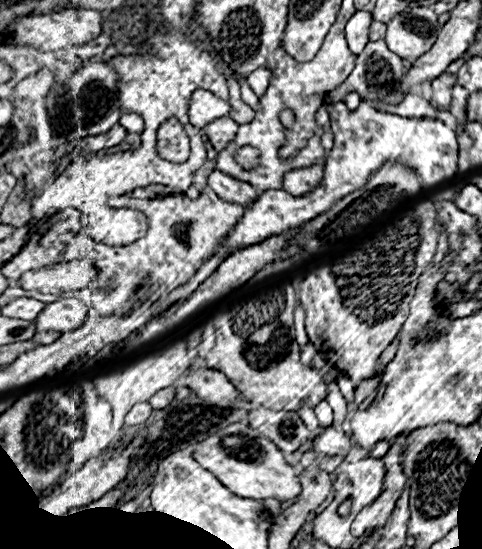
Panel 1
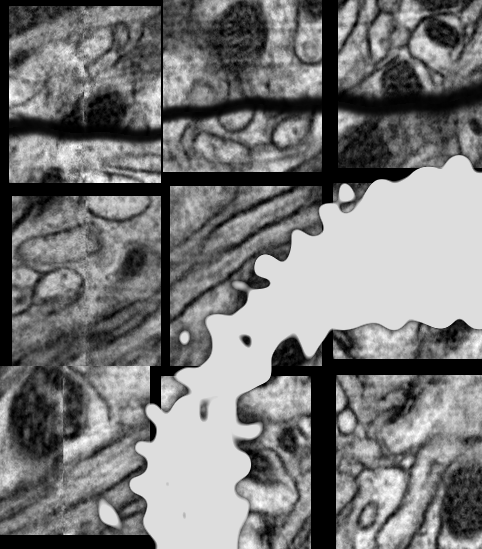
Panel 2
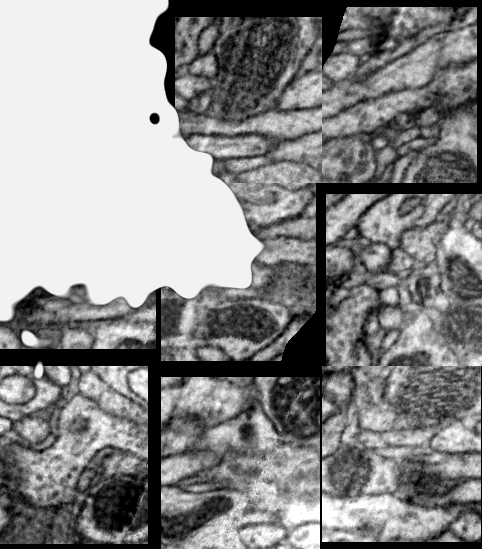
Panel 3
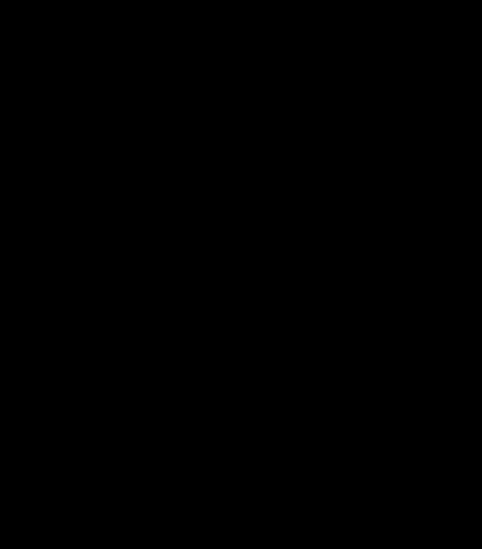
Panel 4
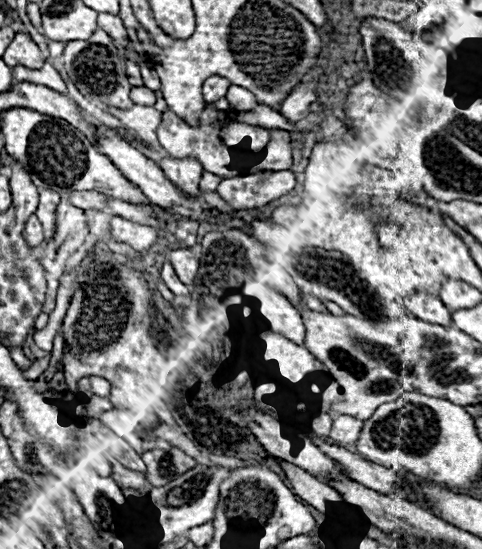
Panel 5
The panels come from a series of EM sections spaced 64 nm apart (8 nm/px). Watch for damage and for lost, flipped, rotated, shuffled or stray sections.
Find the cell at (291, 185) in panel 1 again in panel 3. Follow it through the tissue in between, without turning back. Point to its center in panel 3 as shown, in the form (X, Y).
(469, 524)

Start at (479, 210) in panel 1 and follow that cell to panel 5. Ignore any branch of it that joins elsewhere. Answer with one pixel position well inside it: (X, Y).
(2, 199)

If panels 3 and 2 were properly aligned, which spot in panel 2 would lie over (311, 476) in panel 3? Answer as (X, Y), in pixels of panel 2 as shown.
(39, 358)

